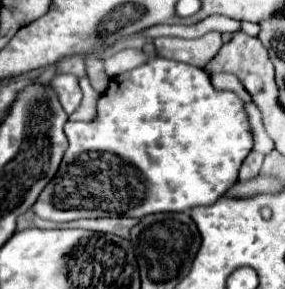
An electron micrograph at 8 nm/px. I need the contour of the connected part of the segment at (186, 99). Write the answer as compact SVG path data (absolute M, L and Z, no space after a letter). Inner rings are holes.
M152 55L148 59L148 63L114 77L98 101L96 121L92 121L92 123L68 121L66 123L66 135L68 135L68 151L62 159L62 165L60 165L56 177L46 185L46 189L40 193L38 201L32 207L32 211L38 217L58 221L58 223L84 219L84 217L138 217L140 219L140 217L146 217L150 213L190 211L192 207L198 207L198 205L212 205L218 197L222 197L236 183L238 169L240 169L242 161L246 159L246 155L254 147L252 127L250 127L246 109L244 109L244 101L236 93L214 89L210 83L210 75L200 67L192 67L192 65L180 63L180 61L170 61L170 59L164 59L158 55Z

